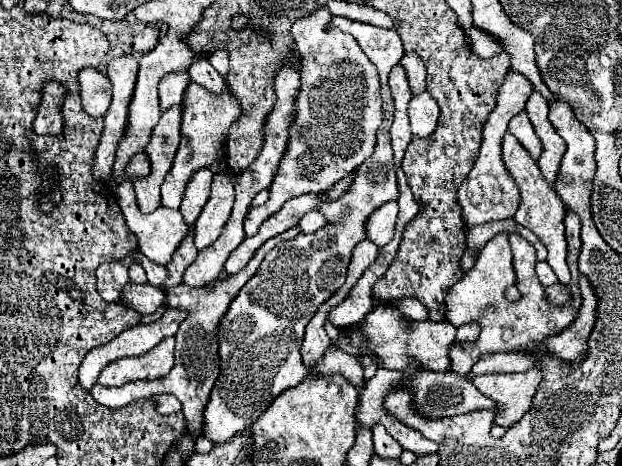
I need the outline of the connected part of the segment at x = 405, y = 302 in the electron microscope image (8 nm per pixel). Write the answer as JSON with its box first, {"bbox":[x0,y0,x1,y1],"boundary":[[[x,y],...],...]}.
{"bbox":[395,299,429,321],"boundary":[[[401,299],[401,301],[395,303],[395,307],[397,307],[403,315],[407,315],[407,317],[411,317],[411,319],[415,319],[415,321],[425,321],[425,319],[429,319],[427,309],[423,307],[421,301],[415,301],[415,299]]]}

